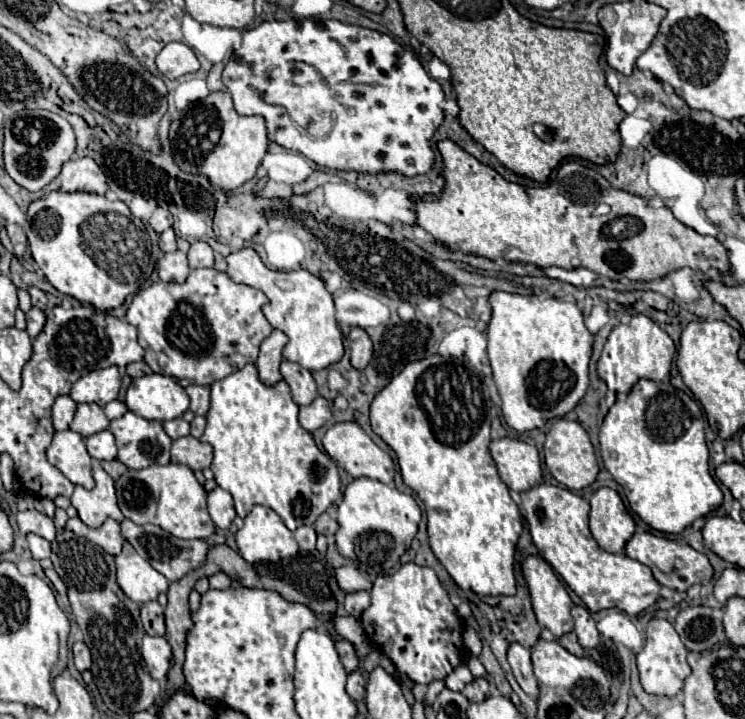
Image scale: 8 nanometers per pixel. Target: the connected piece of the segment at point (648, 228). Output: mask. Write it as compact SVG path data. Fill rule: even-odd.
M441 140L437 142L437 150L441 152L443 156L443 180L445 180L445 186L439 194L437 200L423 200L423 198L413 198L415 202L415 224L421 226L425 232L429 232L437 242L441 242L445 248L449 248L451 252L465 252L465 254L475 254L475 256L483 256L483 258L489 258L489 260L497 260L497 258L503 258L503 260L509 260L509 262L521 262L521 264L533 264L537 268L545 268L545 266L559 266L559 268L565 268L565 270L573 270L573 268L587 268L599 276L607 276L611 280L621 280L621 278L627 278L627 280L655 280L655 278L661 278L665 276L667 272L671 270L679 270L679 268L693 268L693 270L701 270L705 272L707 268L717 268L719 272L723 274L729 274L729 258L727 258L727 250L723 248L723 244L713 238L713 236L701 236L699 232L683 226L673 214L669 208L661 206L661 208L651 208L641 196L635 196L635 194L629 194L625 190L617 190L613 188L599 172L579 164L579 162L567 162L559 168L559 176L549 184L549 186L543 186L543 188L523 188L519 184L513 184L513 182L507 182L505 178L501 178L501 174L497 174L493 168L481 164L479 160L475 160L471 154L467 154L465 150L461 150L455 142L451 140ZM595 208L607 208L609 212L607 214L601 214L597 216L595 214ZM609 252L621 252L629 258L629 266L625 270L615 270L615 268L607 268L605 264L605 254Z

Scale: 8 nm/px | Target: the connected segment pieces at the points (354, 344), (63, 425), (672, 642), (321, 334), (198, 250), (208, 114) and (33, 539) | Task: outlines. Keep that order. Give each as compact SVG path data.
M351 328L349 342L351 342L351 364L357 370L363 370L373 356L373 344L371 344L367 332L361 328Z
M57 396L53 404L53 426L55 430L67 430L73 416L75 416L77 404L69 396Z
M651 618L645 628L645 636L645 648L637 654L637 668L643 688L653 694L675 696L683 688L683 680L691 674L691 668L687 664L687 648L675 632L673 624L663 618Z
M243 248L235 254L229 254L227 262L229 262L227 274L233 282L259 288L269 298L269 306L263 308L265 318L273 328L289 336L289 344L283 350L285 360L297 362L313 372L313 370L329 368L331 364L343 358L343 340L335 320L333 298L327 292L321 278L313 276L307 270L295 270L295 272L269 270L253 248Z
M193 242L189 248L189 268L213 268L215 258L211 246L195 246L203 242Z
M211 92L207 98L193 102L171 122L169 140L173 158L183 172L203 174L223 190L235 190L251 180L269 146L263 116L237 114L229 92Z
M29 534L27 536L27 542L29 542L29 548L31 548L31 554L35 560L41 560L41 558L49 558L51 554L51 546L45 538L37 536L37 534Z

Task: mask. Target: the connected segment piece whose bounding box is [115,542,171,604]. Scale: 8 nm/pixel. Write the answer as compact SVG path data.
M125 542L123 552L115 556L115 564L119 588L137 604L157 600L157 596L165 594L171 584L145 558L141 558L129 542Z

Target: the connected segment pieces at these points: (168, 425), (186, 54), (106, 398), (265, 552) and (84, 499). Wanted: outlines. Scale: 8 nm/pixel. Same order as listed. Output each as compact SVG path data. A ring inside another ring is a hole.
M175 418L175 420L169 420L169 422L163 422L163 430L167 432L167 436L171 440L189 436L189 424L183 418Z
M169 42L157 54L155 66L157 66L157 70L165 78L175 80L175 78L179 78L183 74L197 72L199 70L199 60L197 60L195 52L187 44L183 44L183 42Z
M109 366L103 370L93 370L87 376L79 378L71 388L71 398L75 402L95 402L101 408L117 398L117 392L121 388L121 376L117 366Z
M265 506L251 508L235 538L239 552L247 562L277 562L295 556L299 550L293 532Z
M101 466L93 470L93 478L95 488L85 490L81 486L75 486L75 492L71 496L71 504L77 508L79 518L89 528L99 528L105 522L105 518L115 518L121 522L123 516L117 506L113 478Z

